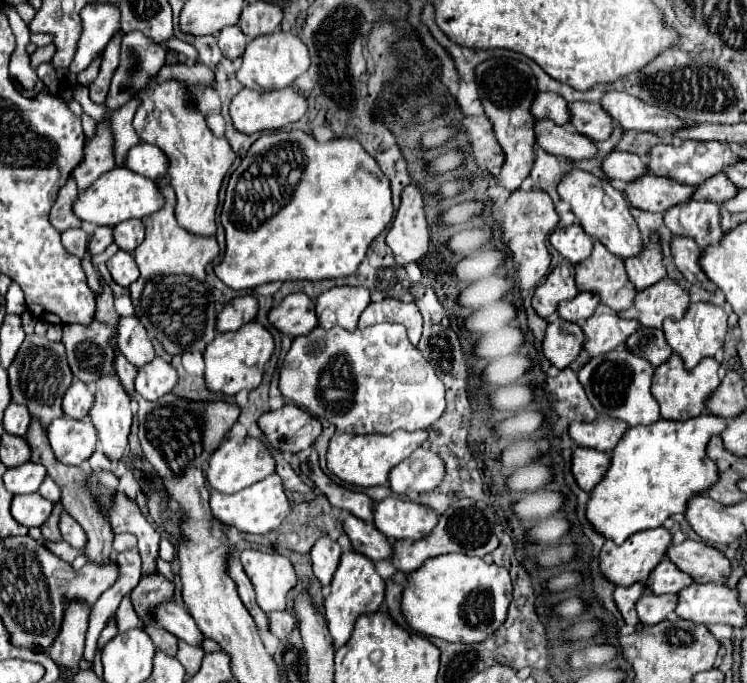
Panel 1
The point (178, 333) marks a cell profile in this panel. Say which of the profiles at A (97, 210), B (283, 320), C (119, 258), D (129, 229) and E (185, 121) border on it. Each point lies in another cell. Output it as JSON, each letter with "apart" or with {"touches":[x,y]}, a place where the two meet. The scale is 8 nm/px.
{"A":{"touches":[164,203]},"B":"apart","C":{"touches":[138,270]},"D":{"touches":[144,235]},"E":{"touches":[175,215]}}

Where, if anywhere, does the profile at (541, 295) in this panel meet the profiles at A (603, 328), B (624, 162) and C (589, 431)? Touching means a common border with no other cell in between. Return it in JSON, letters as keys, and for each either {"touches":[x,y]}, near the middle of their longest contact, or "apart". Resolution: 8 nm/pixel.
{"A":"apart","B":"apart","C":"apart"}

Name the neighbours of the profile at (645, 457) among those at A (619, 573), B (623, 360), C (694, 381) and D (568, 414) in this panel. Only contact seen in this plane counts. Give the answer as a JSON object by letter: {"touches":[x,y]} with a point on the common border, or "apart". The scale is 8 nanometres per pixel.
{"A":{"touches":[632,534]},"B":{"touches":[645,424]},"C":{"touches":[683,420]},"D":"apart"}

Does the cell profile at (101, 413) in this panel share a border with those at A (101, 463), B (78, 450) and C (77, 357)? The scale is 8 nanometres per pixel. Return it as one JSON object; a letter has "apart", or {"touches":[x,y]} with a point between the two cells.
{"A":{"touches":[105,455]},"B":{"touches":[96,432]},"C":{"touches":[103,376]}}

